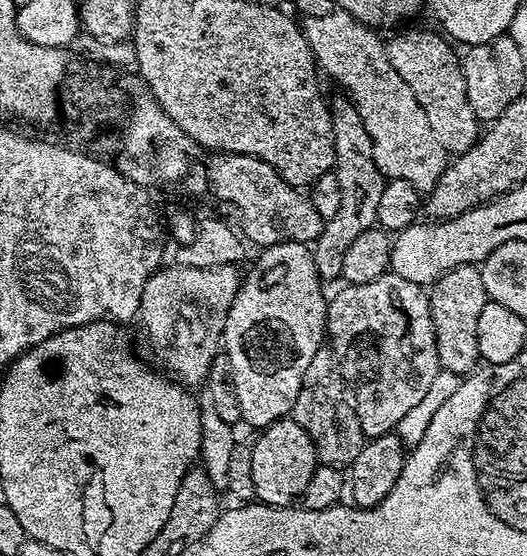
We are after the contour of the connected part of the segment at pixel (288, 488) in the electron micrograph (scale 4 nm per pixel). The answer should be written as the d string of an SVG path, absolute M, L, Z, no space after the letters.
M292 416L282 417L265 426L256 436L251 451L251 479L256 500L263 505L278 507L289 507L300 502L319 464L313 440Z

